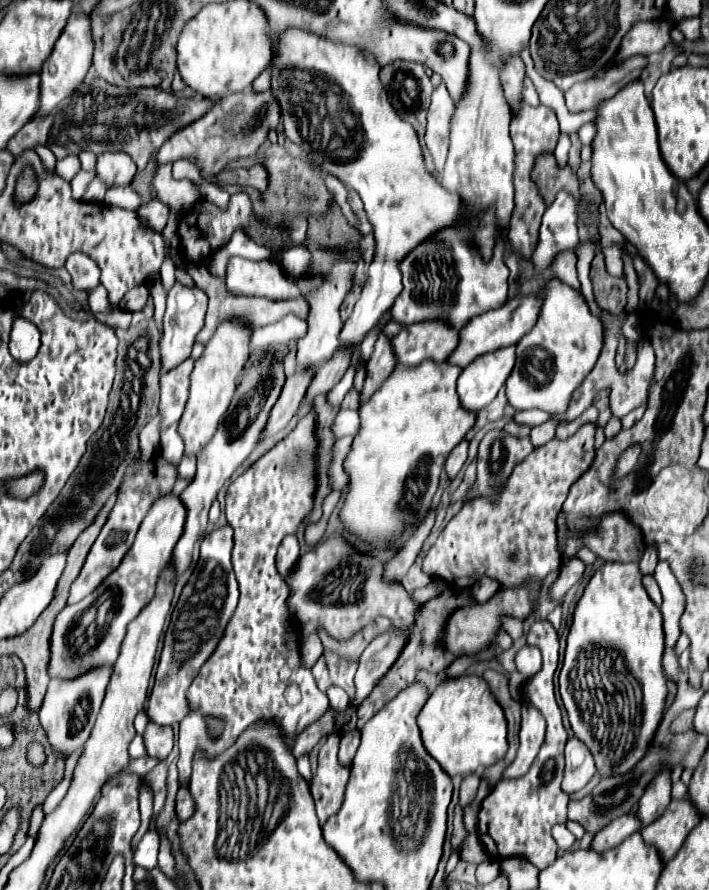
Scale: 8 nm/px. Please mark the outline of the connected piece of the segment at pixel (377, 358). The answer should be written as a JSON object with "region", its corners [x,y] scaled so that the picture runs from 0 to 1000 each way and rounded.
{"region":[[[537,374],[532,385],[529,385],[529,394],[518,406],[518,424],[515,424],[515,433],[506,442],[506,455],[512,455],[512,451],[520,451],[520,446],[537,435],[537,430],[554,419],[557,415],[557,399],[554,392],[549,388],[549,381]]]}

